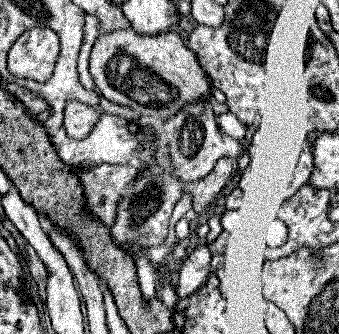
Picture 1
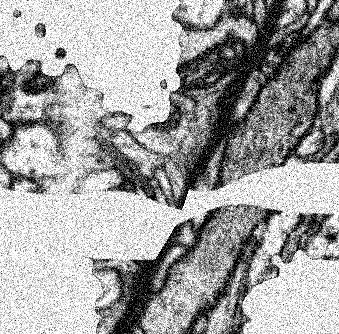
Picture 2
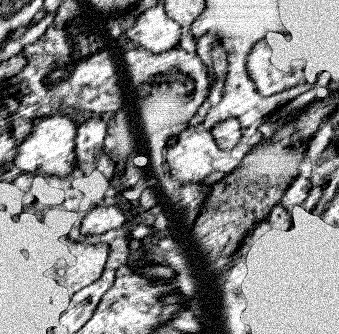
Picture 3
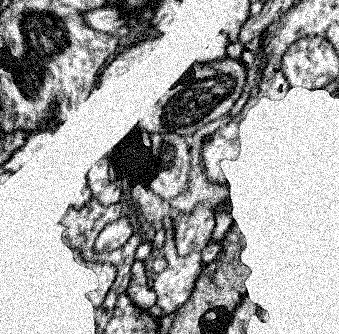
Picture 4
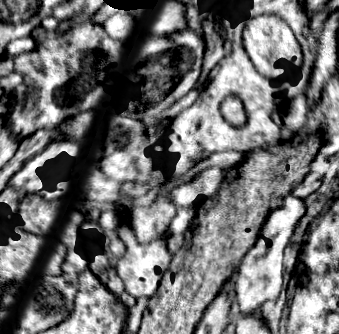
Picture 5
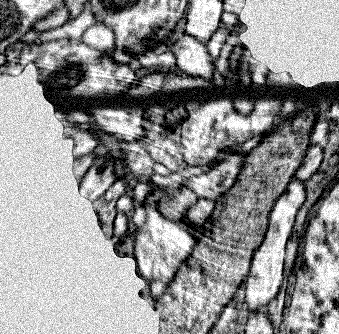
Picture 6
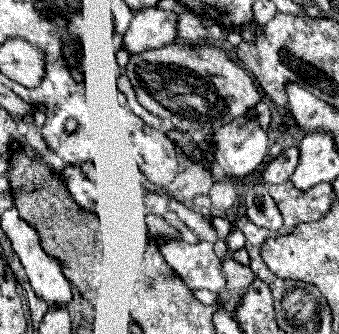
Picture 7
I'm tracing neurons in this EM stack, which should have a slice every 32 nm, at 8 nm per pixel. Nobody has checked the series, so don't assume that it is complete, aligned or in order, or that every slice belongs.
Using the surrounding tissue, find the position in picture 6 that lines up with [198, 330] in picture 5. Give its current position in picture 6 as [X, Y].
[211, 332]

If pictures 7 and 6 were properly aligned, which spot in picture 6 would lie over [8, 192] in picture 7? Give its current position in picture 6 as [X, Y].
[302, 163]

